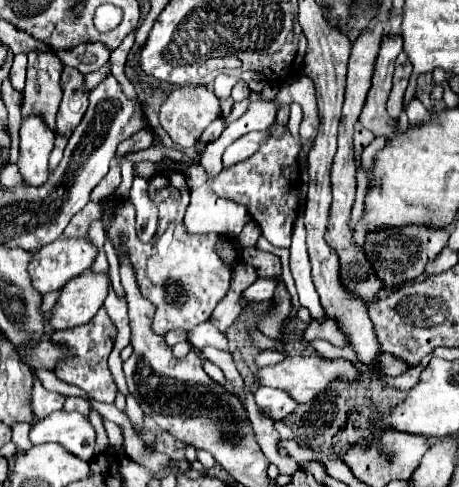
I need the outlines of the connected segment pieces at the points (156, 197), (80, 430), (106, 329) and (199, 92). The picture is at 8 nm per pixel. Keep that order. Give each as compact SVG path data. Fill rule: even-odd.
M160 170L148 182L148 196L158 206L158 230L154 238L150 242L140 242L136 236L136 208L128 200L116 204L108 234L114 246L118 246L118 236L126 232L126 250L136 268L140 290L156 306L152 328L160 336L170 330L190 332L194 326L210 320L216 304L228 294L234 266L226 264L216 250L216 242L222 240L220 234L198 236L186 232L183 217L190 202L190 190L182 172Z
M54 412L36 422L30 430L32 444L58 442L78 458L90 462L96 446L96 430L90 420L80 412Z
M104 306L97 314L84 326L70 328L70 330L58 330L52 334L52 340L58 344L66 344L70 348L70 358L62 360L56 368L56 376L68 384L76 384L82 390L86 390L94 400L100 402L114 402L116 396L116 386L112 382L110 370L108 370L108 356L112 351L114 340L117 335L116 326L107 315Z
M186 84L166 96L158 116L160 116L160 126L170 134L174 144L178 144L180 148L190 148L198 142L198 138L206 130L206 126L222 116L222 108L220 108L220 100L216 98L216 94L212 90L208 90L206 86Z

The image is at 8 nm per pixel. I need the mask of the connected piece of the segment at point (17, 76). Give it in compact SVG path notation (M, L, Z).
M20 53L15 55L12 67L10 69L9 77L12 86L19 91L23 91L26 82L26 70L27 70L27 54Z

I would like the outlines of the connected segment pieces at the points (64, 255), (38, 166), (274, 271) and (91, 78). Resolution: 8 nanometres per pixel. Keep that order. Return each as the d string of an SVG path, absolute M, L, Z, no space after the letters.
M58 238L40 248L30 262L34 288L46 294L62 288L68 280L88 270L98 256L98 248L90 238Z
M40 114L22 118L20 158L16 164L28 184L42 186L48 180L48 156L54 148L54 140L56 134L48 128Z
M244 248L242 258L246 264L258 270L258 276L280 276L280 258L276 254L260 252L256 248Z
M108 61L102 68L88 73L85 75L85 85L88 89L92 89L97 86L102 79L110 74L110 61Z

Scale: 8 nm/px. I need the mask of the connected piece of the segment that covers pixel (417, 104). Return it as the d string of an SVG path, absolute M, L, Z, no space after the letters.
M414 98L410 102L410 106L406 106L406 112L408 112L408 120L410 120L410 126L416 126L416 124L426 124L430 120L430 112L424 108L424 104Z

